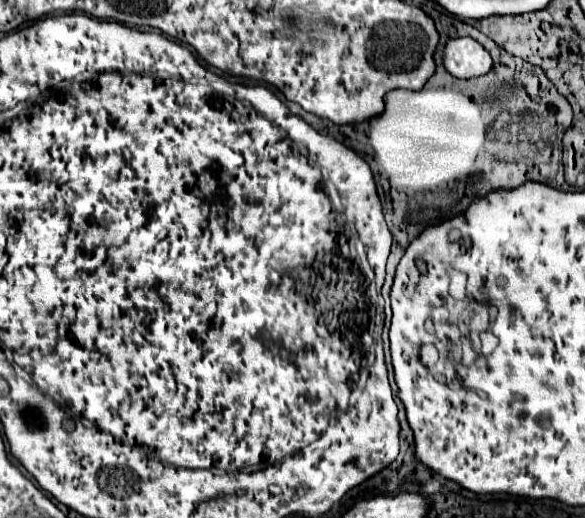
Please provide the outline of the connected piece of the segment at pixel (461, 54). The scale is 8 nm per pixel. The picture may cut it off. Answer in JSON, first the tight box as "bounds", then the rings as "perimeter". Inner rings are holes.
{"bounds":[443,38,491,78],"perimeter":[[[451,38],[443,50],[443,66],[455,78],[475,78],[489,72],[491,56],[473,38]]]}

